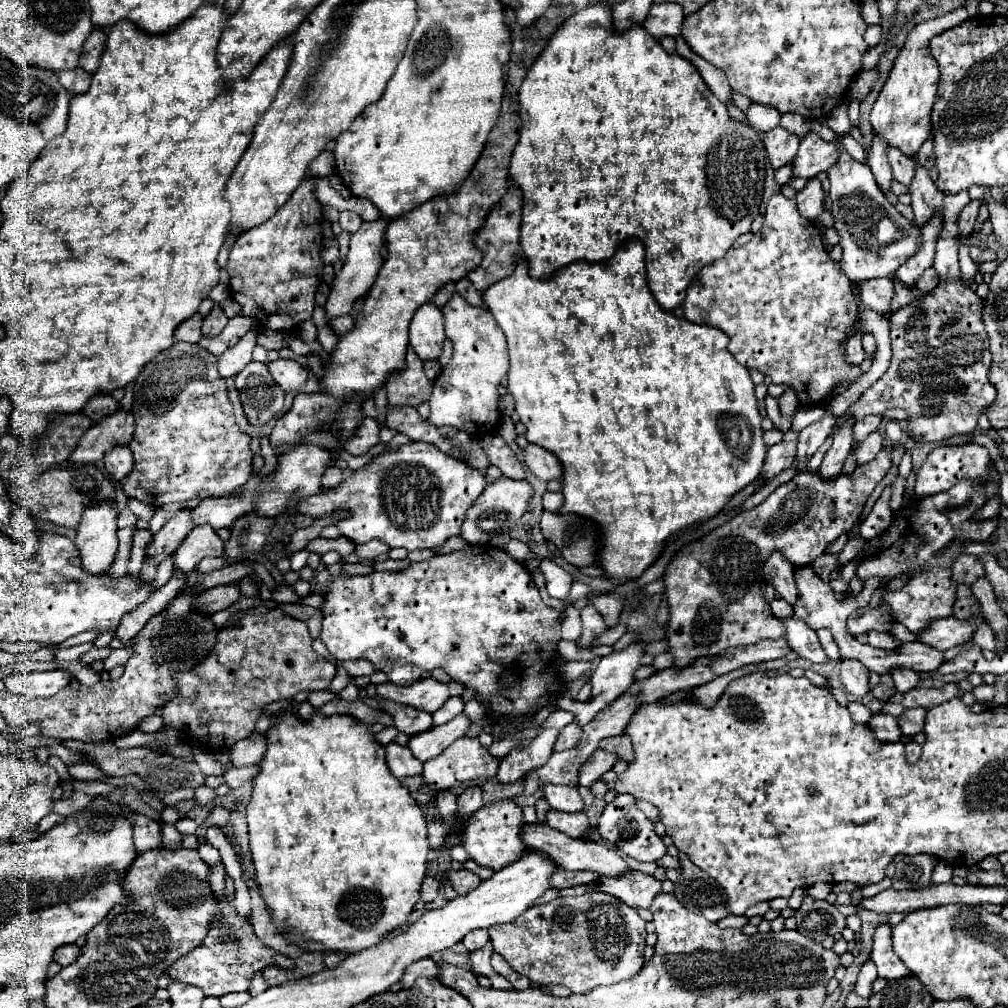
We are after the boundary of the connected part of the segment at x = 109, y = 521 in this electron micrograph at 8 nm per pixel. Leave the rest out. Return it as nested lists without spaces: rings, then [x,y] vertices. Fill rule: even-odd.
[[[101,502],[101,506],[93,506],[89,510],[83,512],[83,520],[81,526],[77,528],[77,538],[75,538],[75,546],[79,550],[81,556],[81,568],[87,574],[105,574],[109,570],[109,566],[113,564],[115,556],[117,556],[117,504],[115,502]]]

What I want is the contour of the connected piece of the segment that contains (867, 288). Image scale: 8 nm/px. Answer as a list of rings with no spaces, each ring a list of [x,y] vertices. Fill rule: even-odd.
[[[873,278],[861,284],[861,300],[881,316],[889,318],[891,310],[891,298],[893,298],[893,278]]]

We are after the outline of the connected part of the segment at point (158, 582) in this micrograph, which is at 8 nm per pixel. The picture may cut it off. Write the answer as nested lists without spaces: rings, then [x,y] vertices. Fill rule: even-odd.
[[[173,555],[168,556],[157,568],[157,573],[152,581],[156,590],[163,587],[172,577],[174,572],[173,568]]]

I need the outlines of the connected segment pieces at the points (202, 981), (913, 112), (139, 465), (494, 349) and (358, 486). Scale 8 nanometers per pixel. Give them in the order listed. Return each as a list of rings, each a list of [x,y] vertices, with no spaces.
[[[215,864],[215,866],[209,868],[209,882],[211,882],[213,894],[215,894],[215,898],[219,898],[219,902],[223,906],[221,906],[219,914],[215,914],[213,926],[207,932],[205,942],[201,942],[195,950],[181,956],[177,962],[173,962],[165,970],[165,974],[171,980],[197,986],[205,992],[205,996],[225,996],[225,994],[231,994],[231,992],[247,992],[247,988],[251,984],[251,978],[267,966],[279,966],[279,968],[287,968],[287,970],[295,968],[295,962],[291,958],[287,958],[279,952],[273,952],[269,946],[265,946],[255,936],[255,930],[249,924],[249,920],[245,916],[241,916],[235,910],[235,906],[231,906],[227,902],[225,880],[227,880],[227,872],[225,872],[223,864]]]
[[[957,8],[945,16],[939,16],[935,20],[927,20],[917,24],[909,36],[905,46],[901,48],[895,66],[871,110],[869,122],[873,126],[873,132],[881,136],[889,146],[899,148],[907,156],[915,156],[921,148],[921,144],[931,136],[931,110],[937,96],[937,84],[939,84],[939,66],[929,58],[929,40],[943,30],[949,30],[953,26],[959,26],[969,18],[965,8]]]
[[[175,342],[169,348],[169,352],[159,354],[153,362],[149,362],[149,366],[145,366],[145,370],[139,374],[139,378],[133,384],[133,416],[135,416],[135,436],[133,436],[129,448],[135,456],[135,466],[133,466],[133,472],[129,474],[129,478],[125,478],[125,482],[121,482],[121,488],[125,490],[125,494],[129,498],[137,498],[149,506],[165,506],[169,502],[181,502],[181,500],[191,500],[191,498],[221,498],[225,494],[235,492],[237,488],[241,488],[249,480],[249,476],[253,472],[253,452],[249,448],[251,438],[245,432],[241,432],[239,426],[235,424],[233,404],[229,400],[227,384],[217,372],[217,358],[213,354],[209,354],[207,350],[199,348],[197,344]]]
[[[459,294],[443,308],[445,334],[453,342],[453,356],[443,366],[441,374],[433,382],[433,396],[429,400],[429,422],[435,426],[457,426],[473,436],[485,436],[497,428],[501,414],[497,408],[497,386],[509,370],[509,356],[503,330],[497,326],[493,314],[483,308],[471,306]]]
[[[409,442],[399,450],[377,456],[375,462],[365,464],[339,488],[303,498],[299,512],[321,518],[337,510],[349,510],[351,516],[335,526],[355,544],[381,540],[391,548],[433,548],[441,546],[449,536],[459,536],[465,512],[475,504],[485,486],[485,476],[469,470],[457,458],[449,458],[433,444]]]

